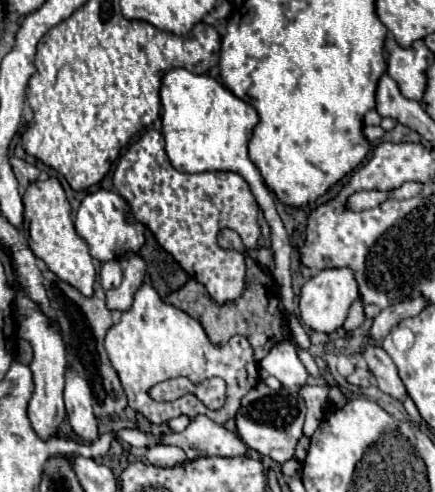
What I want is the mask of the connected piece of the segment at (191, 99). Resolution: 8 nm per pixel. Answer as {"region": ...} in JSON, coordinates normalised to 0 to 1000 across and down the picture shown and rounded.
{"region":[[[391,140],[372,157],[368,173],[368,209],[372,209],[372,274],[382,287],[382,311],[400,343],[418,352],[469,352],[469,348],[538,348],[556,356],[579,392],[598,400],[598,421],[607,429],[607,441],[621,457],[621,486],[625,486],[625,506],[634,518],[634,547],[630,547],[630,567],[644,587],[644,608],[648,620],[667,632],[667,665],[671,677],[694,709],[713,705],[708,673],[694,665],[694,657],[676,644],[676,620],[671,620],[671,579],[667,579],[667,494],[657,465],[634,433],[630,409],[589,343],[589,335],[570,319],[570,283],[579,274],[579,262],[593,250],[593,230],[589,222],[538,197],[529,181],[520,181],[510,169],[501,169],[483,152],[451,152],[428,140]]]}

